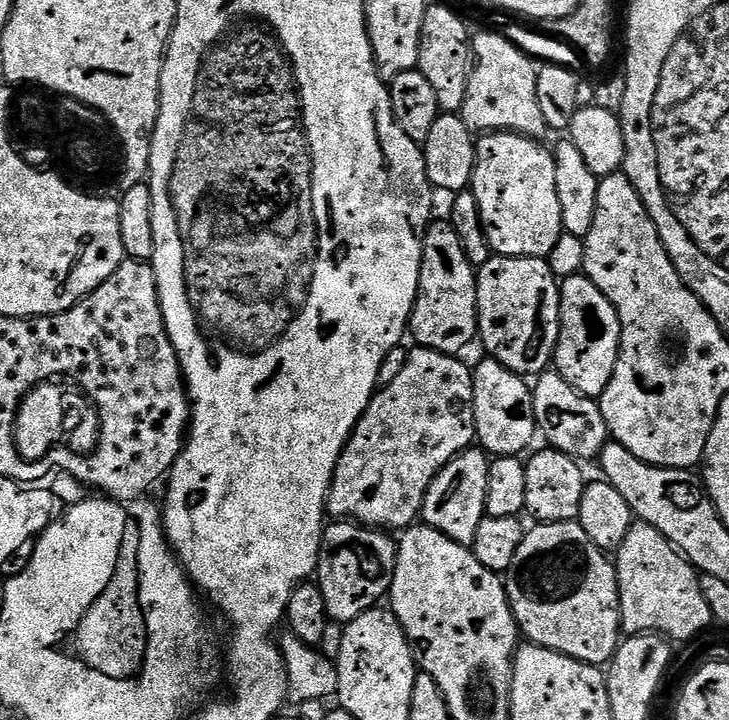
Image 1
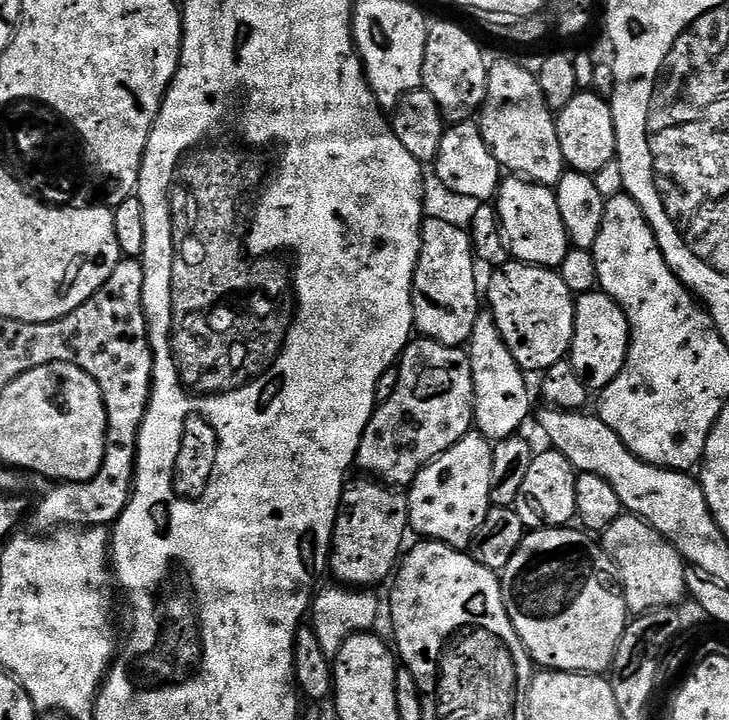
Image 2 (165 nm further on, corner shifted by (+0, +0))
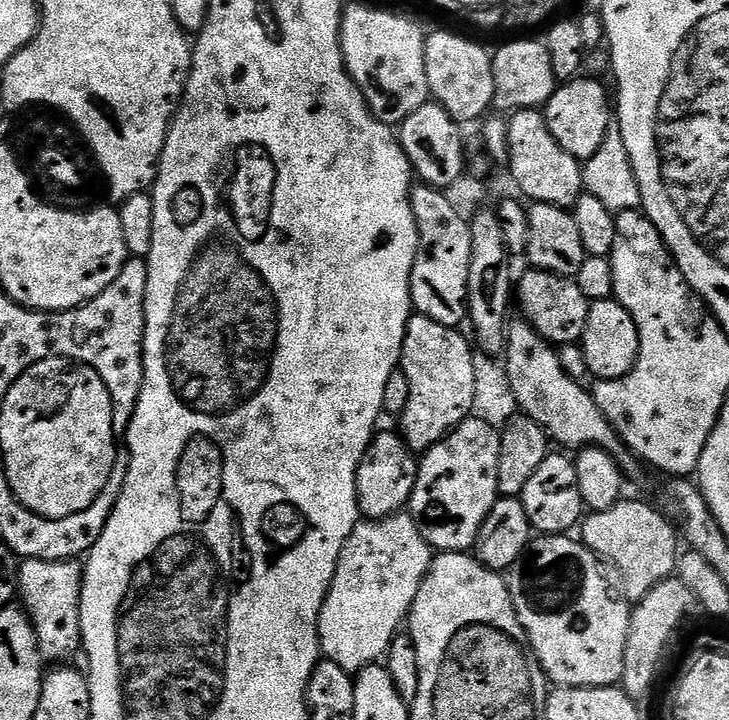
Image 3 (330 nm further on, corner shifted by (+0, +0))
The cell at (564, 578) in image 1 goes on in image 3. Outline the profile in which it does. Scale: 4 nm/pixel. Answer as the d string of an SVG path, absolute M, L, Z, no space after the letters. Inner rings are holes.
M568 534L537 535L520 555L520 561L507 573L508 593L516 617L532 643L536 661L553 685L561 688L610 688L622 681L632 608L621 589L612 588L600 557L579 539L572 538Z

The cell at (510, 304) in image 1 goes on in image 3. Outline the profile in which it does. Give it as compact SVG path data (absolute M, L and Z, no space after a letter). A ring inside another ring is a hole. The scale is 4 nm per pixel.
M528 270L515 285L514 300L517 305L520 303L519 315L549 344L561 346L575 340L577 343L583 337L590 302L582 290L578 290L575 279L556 276L553 272Z

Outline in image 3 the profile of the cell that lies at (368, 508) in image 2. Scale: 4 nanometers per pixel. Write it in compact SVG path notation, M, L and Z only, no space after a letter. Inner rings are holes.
M380 430L373 435L356 471L356 501L361 517L370 520L384 520L407 509L408 501L414 494L414 486L418 482L420 465L417 453L405 444L403 435L393 432Z

